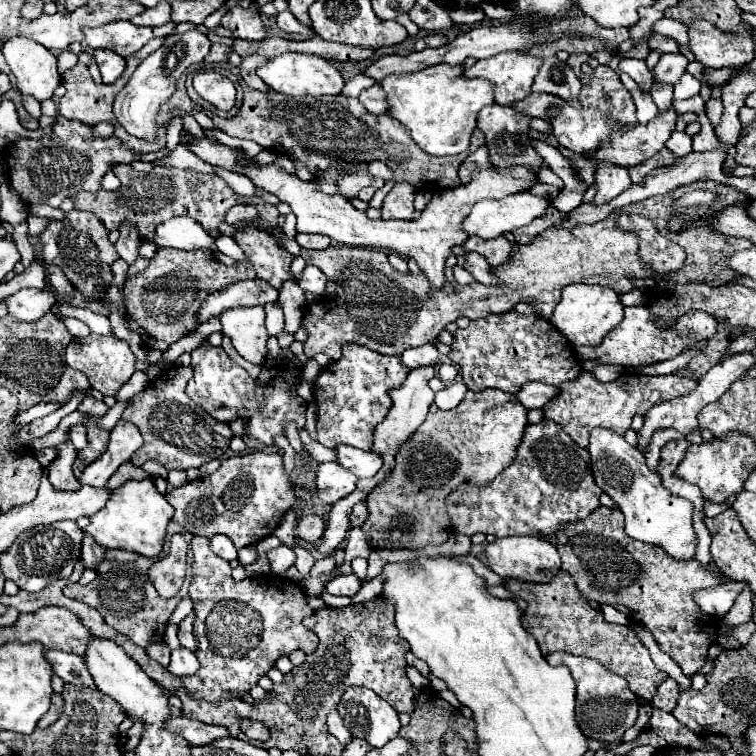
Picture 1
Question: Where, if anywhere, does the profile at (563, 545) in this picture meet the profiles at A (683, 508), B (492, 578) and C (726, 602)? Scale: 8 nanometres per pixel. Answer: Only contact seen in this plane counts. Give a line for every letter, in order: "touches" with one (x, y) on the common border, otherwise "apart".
A: touches (648, 542)
B: apart
C: touches (698, 604)

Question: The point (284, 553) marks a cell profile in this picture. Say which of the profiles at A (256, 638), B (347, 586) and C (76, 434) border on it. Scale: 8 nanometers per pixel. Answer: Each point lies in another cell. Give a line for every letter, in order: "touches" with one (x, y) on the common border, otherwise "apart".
A: touches (277, 575)
B: apart
C: apart

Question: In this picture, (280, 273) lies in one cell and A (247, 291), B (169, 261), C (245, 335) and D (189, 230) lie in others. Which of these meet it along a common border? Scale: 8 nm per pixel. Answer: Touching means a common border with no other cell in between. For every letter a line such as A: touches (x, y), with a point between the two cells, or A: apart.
A: touches (268, 283)
B: touches (253, 267)
C: apart
D: apart

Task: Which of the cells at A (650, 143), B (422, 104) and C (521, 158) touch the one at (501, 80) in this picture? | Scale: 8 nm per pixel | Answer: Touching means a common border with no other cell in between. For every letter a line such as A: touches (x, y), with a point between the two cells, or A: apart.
A: apart
B: touches (483, 78)
C: touches (503, 105)

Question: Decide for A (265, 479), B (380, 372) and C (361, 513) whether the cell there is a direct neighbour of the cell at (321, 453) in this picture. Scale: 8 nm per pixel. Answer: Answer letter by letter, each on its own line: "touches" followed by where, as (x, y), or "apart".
A: apart
B: touches (323, 444)
C: apart

